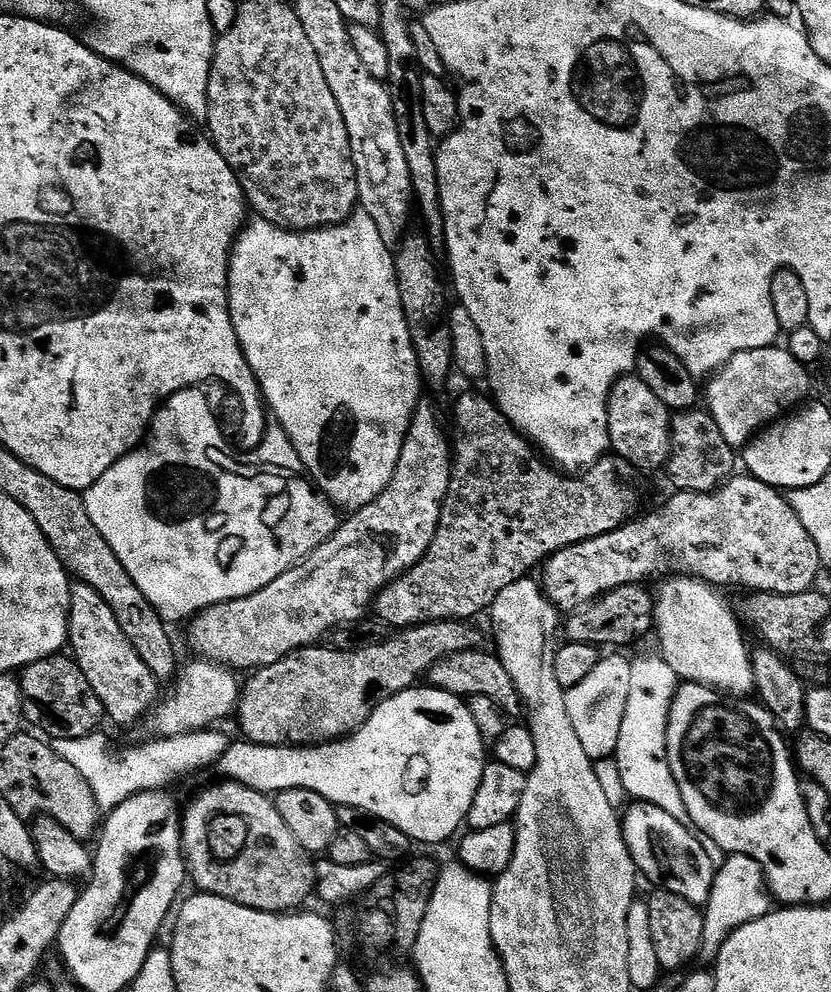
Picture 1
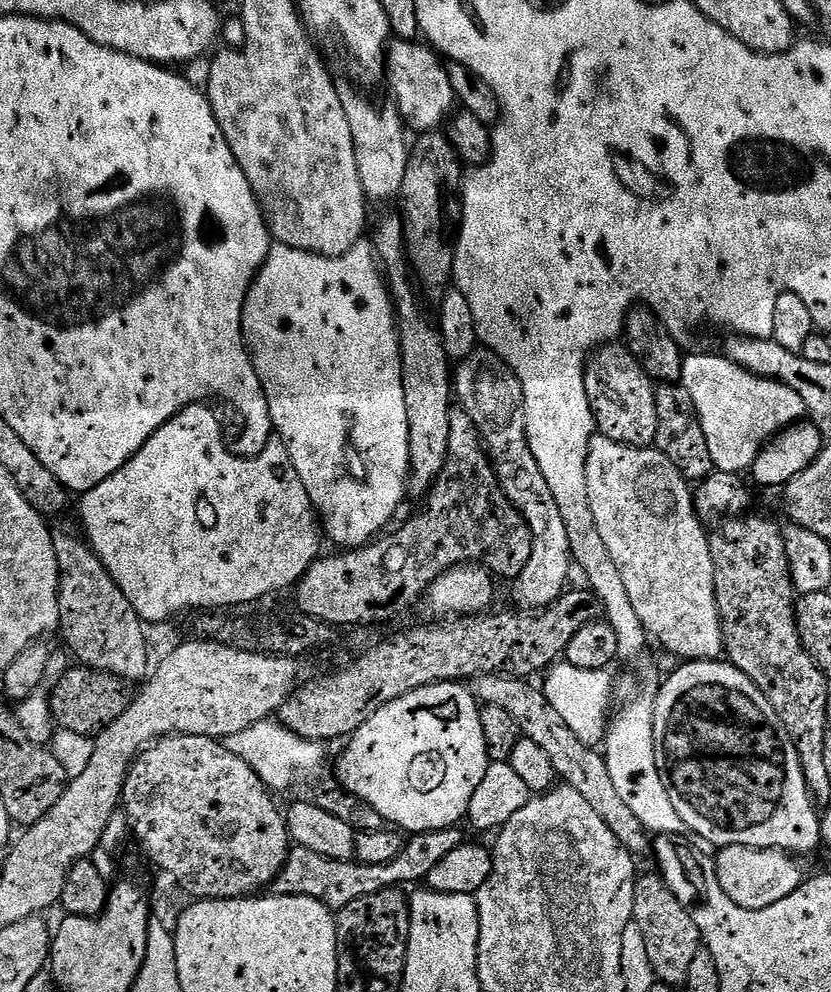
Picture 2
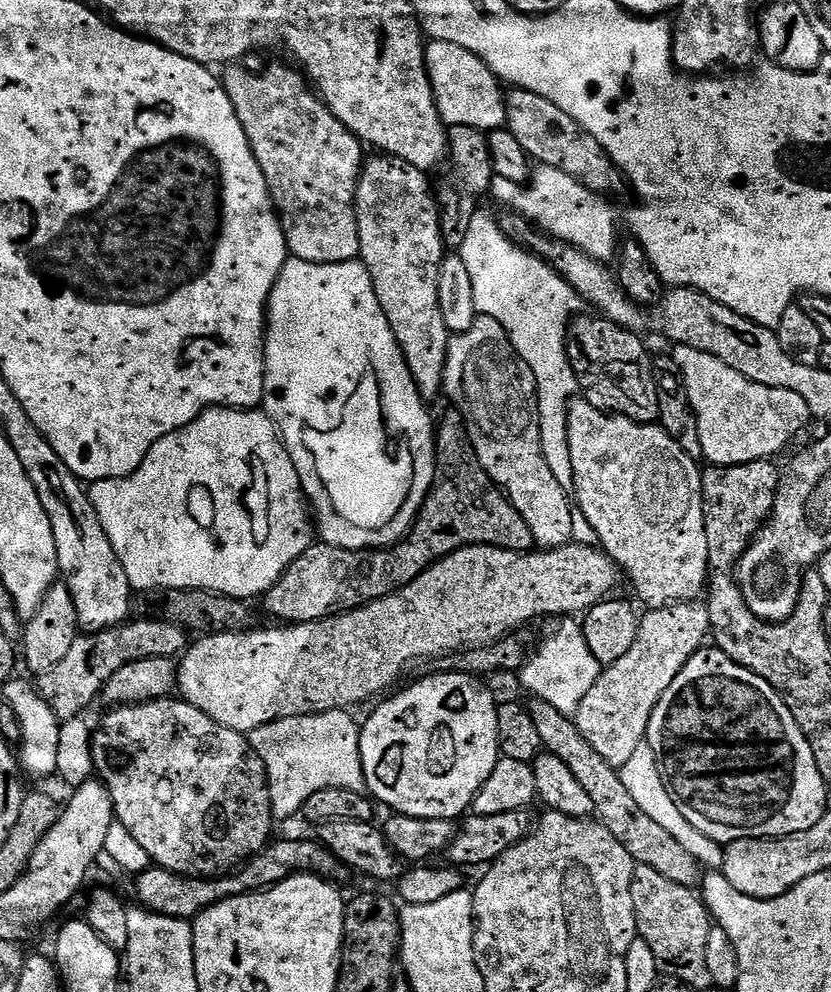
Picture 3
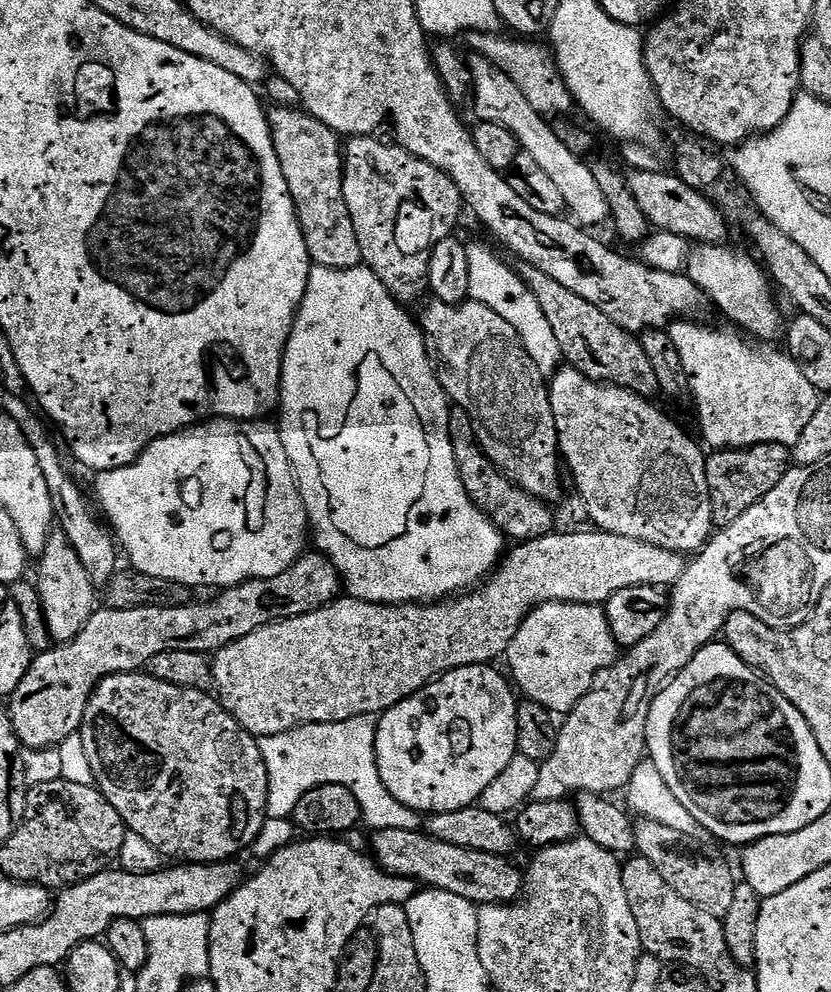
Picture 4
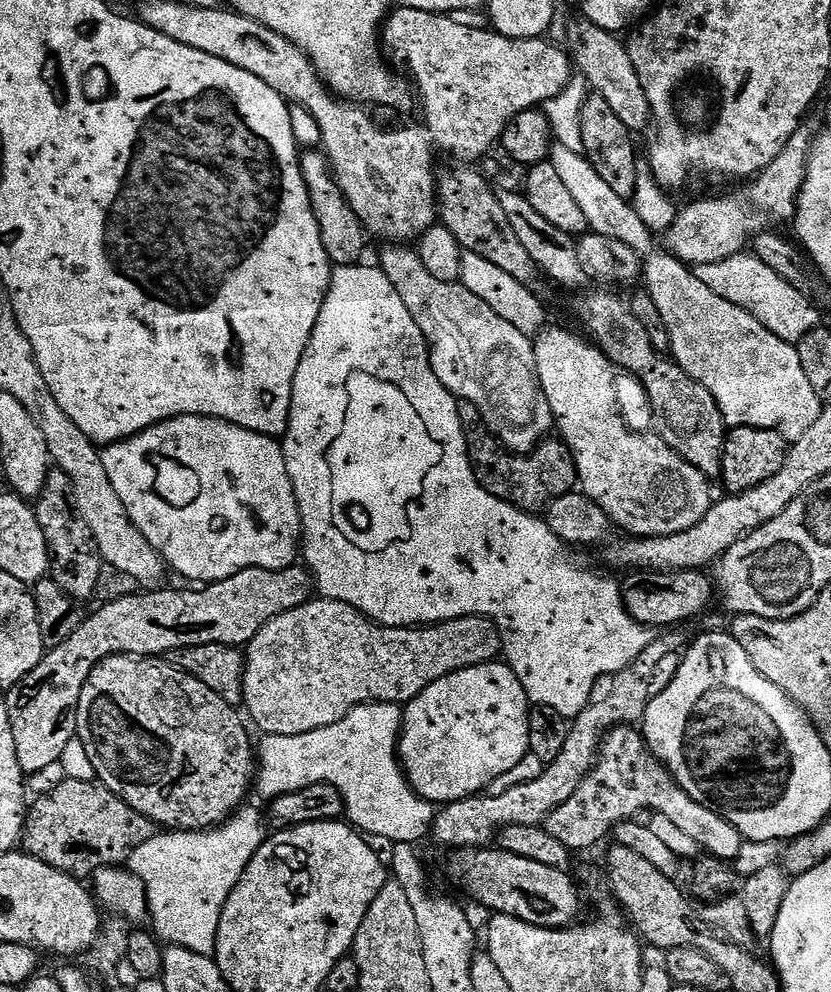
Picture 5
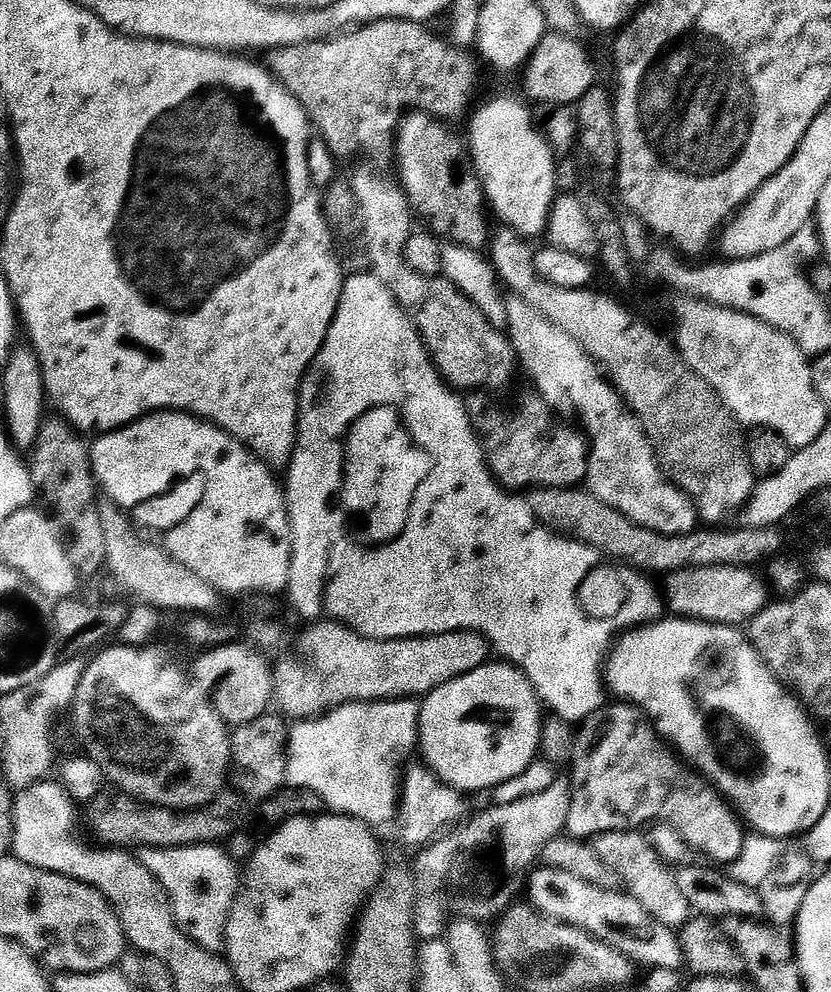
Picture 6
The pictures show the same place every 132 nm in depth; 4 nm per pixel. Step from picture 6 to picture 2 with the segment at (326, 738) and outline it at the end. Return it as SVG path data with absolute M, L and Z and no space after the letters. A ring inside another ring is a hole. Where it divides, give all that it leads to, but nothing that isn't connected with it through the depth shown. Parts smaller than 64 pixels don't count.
M276 718L246 726L244 730L238 730L233 736L227 737L226 743L234 754L241 756L257 772L263 784L277 793L294 787L299 780L308 780L318 775L324 768L325 745L292 732Z

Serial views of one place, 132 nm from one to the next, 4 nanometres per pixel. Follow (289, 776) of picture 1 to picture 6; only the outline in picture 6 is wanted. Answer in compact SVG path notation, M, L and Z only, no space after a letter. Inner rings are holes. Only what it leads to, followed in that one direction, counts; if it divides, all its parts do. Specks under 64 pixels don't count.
M489 662L482 664L477 668L462 674L461 676L454 676L451 680L447 680L444 684L438 685L433 692L427 693L423 697L420 704L420 730L418 733L418 752L421 752L423 763L431 768L437 776L445 783L452 787L460 789L466 794L471 792L480 792L483 788L488 790L495 790L502 782L506 782L510 778L514 778L518 774L522 774L522 770L526 770L531 764L536 763L538 753L540 752L540 729L542 727L542 701L536 695L536 688L528 680L528 675L520 671L515 664L511 662Z

